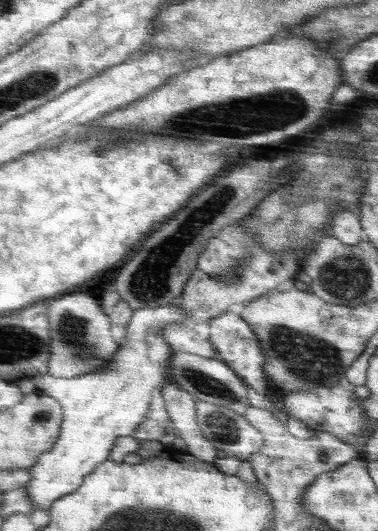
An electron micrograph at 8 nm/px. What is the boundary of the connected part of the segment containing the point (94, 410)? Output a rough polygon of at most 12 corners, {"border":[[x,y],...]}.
{"border":[[180,298],[141,307],[101,372],[30,379],[61,403],[61,435],[29,468],[49,510],[147,420],[172,382],[161,330]]}

